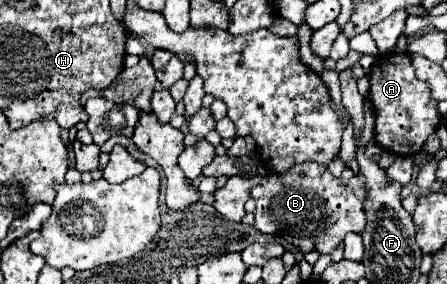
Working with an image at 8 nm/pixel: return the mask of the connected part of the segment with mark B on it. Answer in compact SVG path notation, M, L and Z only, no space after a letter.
M309 162L309 164L299 164L291 168L285 174L269 174L263 178L263 182L253 188L253 200L257 202L255 208L255 228L263 234L279 234L287 242L295 244L301 252L309 250L319 250L321 254L329 254L335 250L335 246L345 238L347 232L363 232L365 228L365 210L363 210L363 200L365 200L365 184L361 176L353 176L347 186L339 182L339 178L331 176L327 166Z

